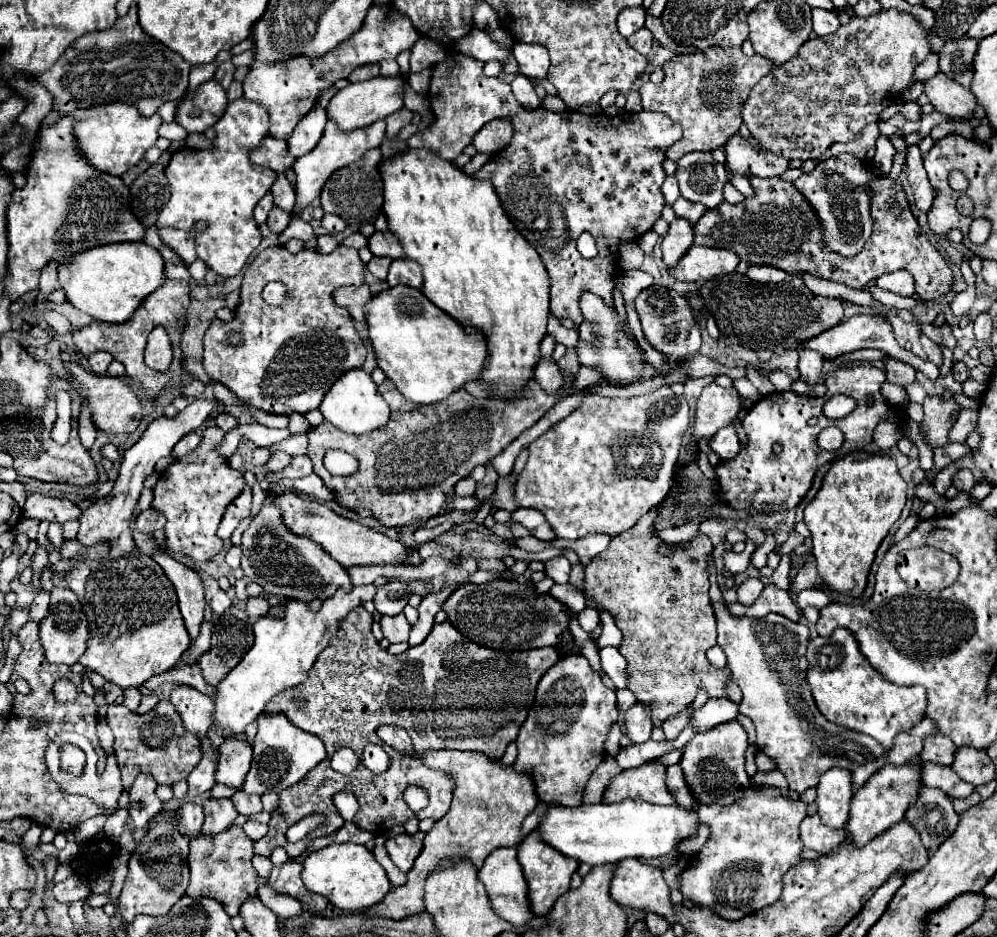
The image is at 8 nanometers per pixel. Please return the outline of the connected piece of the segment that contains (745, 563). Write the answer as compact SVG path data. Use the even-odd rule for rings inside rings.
M746 541L746 547L741 553L725 551L724 566L731 574L743 573L750 565L750 558L757 546L752 541Z

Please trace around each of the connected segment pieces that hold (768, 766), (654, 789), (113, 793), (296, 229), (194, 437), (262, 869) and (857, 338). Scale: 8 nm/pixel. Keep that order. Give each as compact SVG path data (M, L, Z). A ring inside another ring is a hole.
M761 750L755 754L755 762L757 762L757 768L763 770L763 772L773 772L773 770L777 770L775 760L769 758L769 756L765 756L765 754L761 754Z
M643 764L623 770L613 776L603 790L601 802L619 802L621 798L641 798L651 804L675 804L675 798L665 788L663 764Z
M75 732L59 734L47 748L47 766L57 782L69 794L83 794L93 798L97 804L105 806L105 814L113 814L117 810L117 800L123 792L121 772L114 755L108 756L106 769L102 776L73 776L61 768L61 746L63 744L79 744Z
M293 214L293 216L291 216L291 222L289 222L289 226L287 226L287 230L281 232L279 244L285 244L285 242L291 240L291 238L299 238L299 240L307 242L307 240L315 238L315 230L313 230L313 226L311 226L310 223L305 222L305 220L299 220L299 216Z
M189 432L185 438L181 438L181 440L175 444L173 456L187 456L187 454L191 454L191 452L199 446L199 442L201 442L201 436L199 436L197 432Z
M255 856L253 858L253 866L255 866L255 870L267 880L267 876L269 876L269 870L271 870L271 860L267 858L267 856Z
M863 312L863 314L855 314L851 316L849 320L825 330L823 334L819 334L817 338L811 338L811 340L805 340L797 346L797 352L803 352L803 350L813 350L817 354L821 354L825 360L835 360L847 352L855 352L855 350L861 350L861 348L877 348L877 350L883 350L887 352L889 356L899 356L901 360L905 360L907 364L913 364L919 372L923 372L927 378L935 380L939 378L939 368L929 362L929 360L921 360L917 358L913 352L901 348L895 338L893 338L893 332L891 332L891 324L887 318L881 318L879 314L871 314L871 312Z

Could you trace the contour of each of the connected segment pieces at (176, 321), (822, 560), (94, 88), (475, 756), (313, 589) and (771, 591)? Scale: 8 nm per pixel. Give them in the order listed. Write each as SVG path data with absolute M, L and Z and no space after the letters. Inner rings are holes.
M165 280L165 284L155 290L155 294L151 294L137 310L137 314L133 314L133 318L129 322L123 322L123 324L105 324L101 320L93 320L91 324L87 324L82 329L73 333L73 341L79 351L85 357L89 357L95 352L109 352L115 360L123 362L125 366L125 372L127 376L139 380L147 394L151 398L159 396L161 390L169 384L169 386L181 386L183 388L183 394L185 396L197 396L201 398L203 396L203 390L205 390L205 384L199 382L199 380L193 380L189 378L183 368L181 368L181 348L179 348L179 334L181 334L181 324L183 324L183 316L185 316L185 310L189 306L189 282L187 280ZM155 326L163 326L171 338L171 346L173 346L173 362L171 366L165 370L165 372L155 372L151 370L145 362L143 362L143 350L145 350L145 342L147 342L147 336L149 332L155 328Z
M853 450L831 462L819 492L805 506L805 524L813 538L811 552L819 576L829 588L849 596L859 596L865 590L875 550L899 518L905 498L907 484L889 454Z
M133 8L125 18L117 18L113 28L77 38L53 68L37 80L53 94L53 108L61 112L123 102L133 104L143 116L151 116L161 104L185 94L189 70L191 66L179 54L141 30Z
M431 750L421 754L421 762L427 768L441 770L453 778L453 802L449 812L425 834L423 850L413 868L407 872L407 884L391 890L391 902L387 900L387 918L393 920L403 920L425 910L425 878L439 860L469 858L479 868L491 850L501 846L517 846L521 842L521 824L539 802L531 772L517 772L513 766L503 766L501 760L489 760L481 752Z
M269 490L267 498L257 516L253 516L249 528L243 532L243 558L241 570L249 582L257 582L269 594L297 598L297 600L315 600L329 598L337 586L351 590L351 580L345 568L333 560L317 542L305 536L293 534L285 522L281 510L275 506L275 492Z
M775 585L765 587L753 606L745 607L739 603L727 602L725 606L733 616L740 618L762 618L771 612L783 614L783 616L793 622L799 622L799 618L801 618L797 606L791 600L791 596L785 590L781 590Z

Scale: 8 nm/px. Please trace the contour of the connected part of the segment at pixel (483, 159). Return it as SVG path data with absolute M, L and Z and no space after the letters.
M475 154L471 160L469 160L469 164L465 164L463 166L463 170L467 172L467 174L475 174L483 164L487 164L491 160L491 156L487 156L487 154Z

